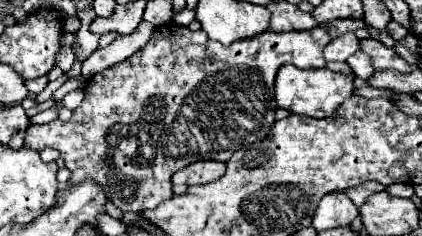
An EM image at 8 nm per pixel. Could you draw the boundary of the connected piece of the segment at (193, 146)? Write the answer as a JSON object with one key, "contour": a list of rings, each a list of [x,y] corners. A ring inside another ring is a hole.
{"contour":[[[340,19],[326,27],[314,27],[310,31],[264,31],[256,37],[236,41],[230,47],[218,41],[208,41],[204,31],[190,31],[176,23],[156,27],[150,41],[132,57],[92,75],[84,87],[84,101],[72,111],[72,117],[64,123],[54,119],[44,125],[30,125],[26,129],[24,145],[30,149],[52,147],[62,153],[66,169],[72,173],[70,181],[82,179],[96,181],[106,197],[122,211],[154,209],[162,201],[170,199],[172,173],[204,159],[228,161],[234,151],[244,143],[254,143],[258,137],[266,137],[274,125],[274,77],[284,63],[298,67],[324,67],[322,49],[338,35],[368,27],[364,19]]]}

